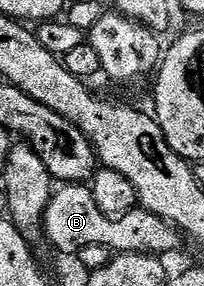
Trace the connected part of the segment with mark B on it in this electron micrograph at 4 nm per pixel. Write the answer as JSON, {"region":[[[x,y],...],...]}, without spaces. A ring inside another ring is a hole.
{"region":[[[64,185],[53,194],[44,214],[42,235],[62,255],[75,255],[86,245],[106,245],[106,249],[113,253],[168,257],[171,251],[179,249],[182,240],[181,232],[171,223],[143,209],[131,211],[117,219],[106,217],[106,213],[98,209],[98,201],[94,201],[94,193],[88,185]]]}

